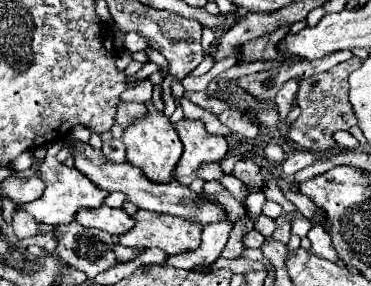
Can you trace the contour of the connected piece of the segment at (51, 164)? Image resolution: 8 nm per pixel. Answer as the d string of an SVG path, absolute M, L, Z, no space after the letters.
M58 141L47 145L46 159L44 159L44 163L38 169L38 175L40 175L40 179L46 185L44 193L36 201L22 205L22 211L30 213L36 223L44 223L44 225L52 225L52 227L62 225L62 223L72 223L74 215L76 215L76 211L80 207L96 209L96 207L102 205L104 197L108 195L102 189L96 189L96 185L92 185L92 181L88 181L88 177L84 177L78 169L66 167L64 163L60 163L56 159L56 155L62 149L63 144L62 141Z

